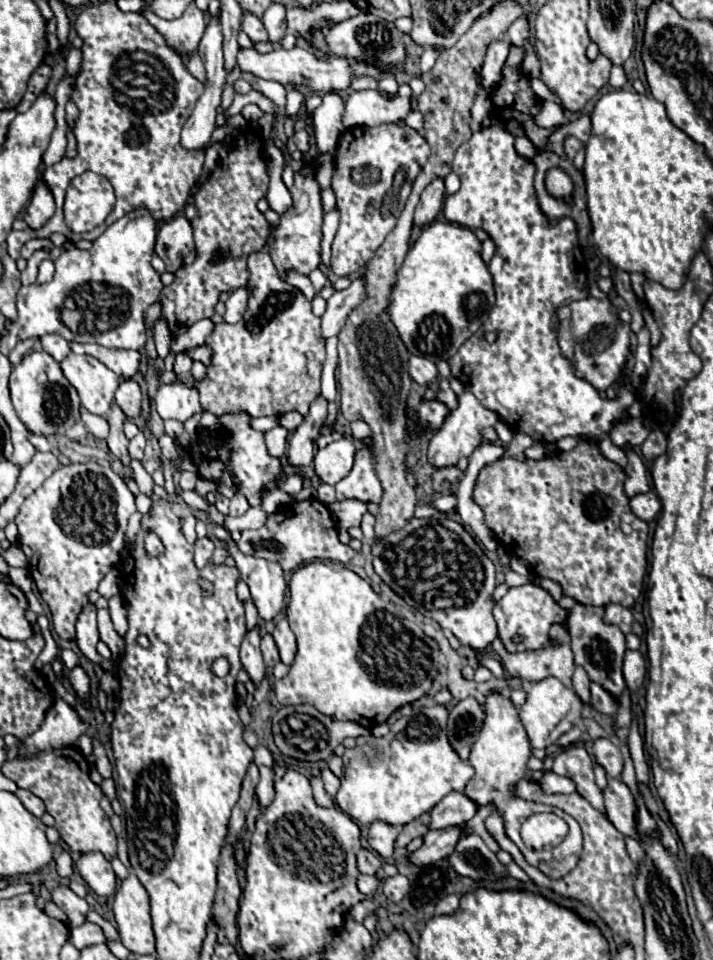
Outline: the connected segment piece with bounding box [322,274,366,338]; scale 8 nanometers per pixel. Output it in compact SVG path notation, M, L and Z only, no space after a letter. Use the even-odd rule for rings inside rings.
M358 274L350 288L342 290L342 292L334 292L328 300L328 308L326 314L322 316L322 336L328 338L332 334L338 334L340 328L344 326L348 314L364 300L364 276Z

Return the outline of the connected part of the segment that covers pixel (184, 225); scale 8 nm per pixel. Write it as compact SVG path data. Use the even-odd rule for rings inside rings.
M184 214L162 222L156 236L156 254L164 260L168 272L176 272L182 266L182 258L194 250L192 226Z

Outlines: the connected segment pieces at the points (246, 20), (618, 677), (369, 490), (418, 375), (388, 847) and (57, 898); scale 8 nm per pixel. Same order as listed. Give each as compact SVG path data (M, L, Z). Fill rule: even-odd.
M244 14L244 18L242 18L242 30L250 36L250 40L252 40L254 44L268 40L268 34L266 34L266 30L264 30L264 24L262 24L260 18L256 18L254 14Z
M576 604L568 616L568 634L576 664L588 672L592 682L598 682L602 688L606 688L612 696L618 698L626 686L622 678L622 656L626 652L622 630L616 624L604 622L604 608Z
M364 446L356 452L350 474L342 478L334 488L338 500L356 498L362 502L380 502L384 490L376 474L376 460L370 446Z
M414 354L408 360L408 372L422 386L432 386L432 384L436 384L436 378L438 378L436 364L430 362L428 358L414 356Z
M372 822L368 832L368 844L382 858L390 858L394 854L394 842L398 836L396 826L388 826L388 822Z
M58 886L56 890L52 890L52 900L66 912L70 928L76 928L86 922L86 914L90 906L84 898L76 896L68 886Z

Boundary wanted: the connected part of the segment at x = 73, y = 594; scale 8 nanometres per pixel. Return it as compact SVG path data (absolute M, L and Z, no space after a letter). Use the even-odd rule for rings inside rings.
M68 464L56 470L36 492L32 492L16 516L16 526L20 532L20 544L26 544L34 550L30 558L30 574L38 586L42 600L52 612L52 626L62 640L76 640L76 620L88 604L88 592L98 590L100 580L114 568L124 548L124 532L130 514L136 512L134 494L128 490L126 482L104 468L98 474L96 468L86 464Z

